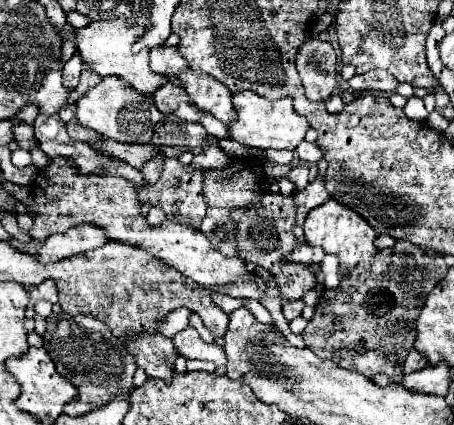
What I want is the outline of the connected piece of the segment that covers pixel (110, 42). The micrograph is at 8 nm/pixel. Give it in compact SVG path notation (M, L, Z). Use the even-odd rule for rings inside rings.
M116 18L116 20L98 20L90 22L88 26L76 30L76 50L98 76L118 76L124 78L132 88L136 88L140 94L150 96L154 90L158 90L164 84L164 78L160 74L154 74L148 66L148 52L142 50L138 54L132 52L134 42L144 34L144 26L126 26L126 18Z

